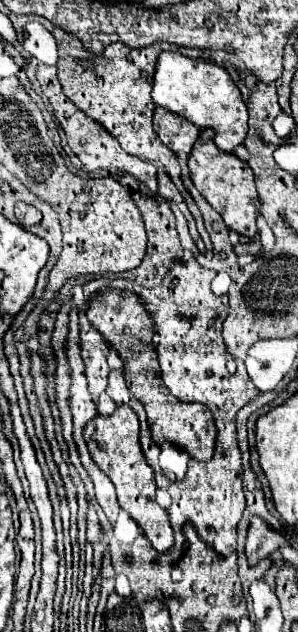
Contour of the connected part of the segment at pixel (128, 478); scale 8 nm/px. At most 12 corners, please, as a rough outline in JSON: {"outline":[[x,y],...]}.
{"outline":[[130,406],[96,416],[84,442],[118,504],[158,552],[174,544]]}

